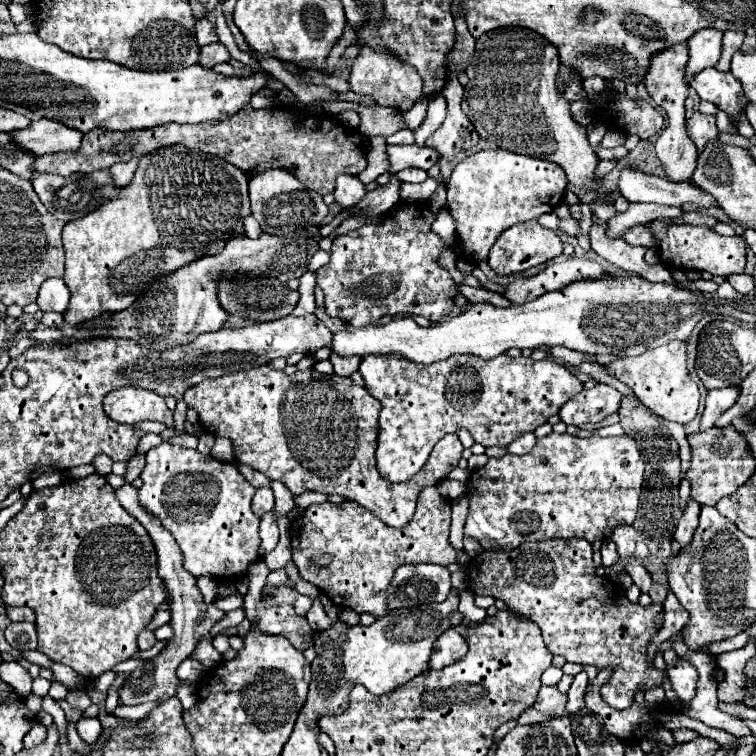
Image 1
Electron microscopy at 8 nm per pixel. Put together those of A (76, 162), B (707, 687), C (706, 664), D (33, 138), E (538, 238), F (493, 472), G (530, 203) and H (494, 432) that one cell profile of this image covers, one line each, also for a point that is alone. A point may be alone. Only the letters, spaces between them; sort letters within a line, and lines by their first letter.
A
B C
D
E
F
G
H

